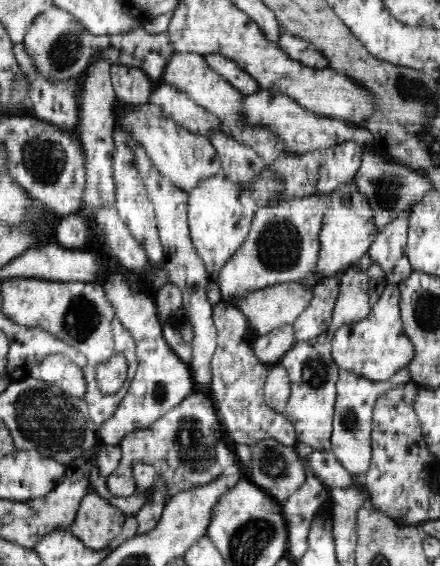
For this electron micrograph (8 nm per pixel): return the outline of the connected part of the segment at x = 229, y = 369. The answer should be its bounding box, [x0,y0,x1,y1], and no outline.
[209,302,296,447]

